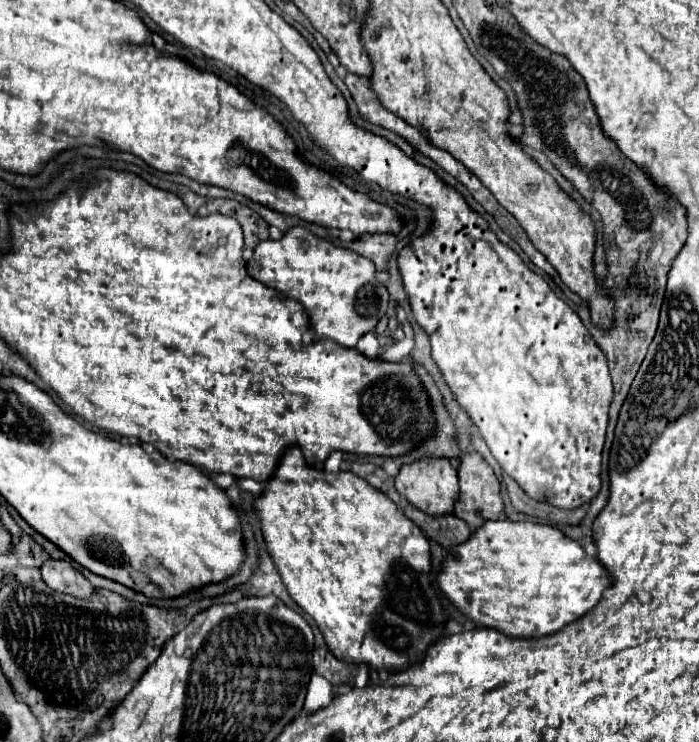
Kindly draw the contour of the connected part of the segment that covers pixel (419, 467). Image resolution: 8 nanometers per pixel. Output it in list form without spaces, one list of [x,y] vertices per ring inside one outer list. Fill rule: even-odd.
[[[424,459],[412,465],[404,465],[396,477],[396,491],[416,509],[430,517],[444,517],[454,511],[458,501],[458,475],[450,467],[448,459]]]

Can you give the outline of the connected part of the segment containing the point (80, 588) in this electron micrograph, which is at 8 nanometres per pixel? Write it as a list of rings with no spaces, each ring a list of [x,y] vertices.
[[[48,559],[40,571],[44,583],[58,593],[66,593],[76,599],[88,599],[94,593],[92,583],[68,561]]]

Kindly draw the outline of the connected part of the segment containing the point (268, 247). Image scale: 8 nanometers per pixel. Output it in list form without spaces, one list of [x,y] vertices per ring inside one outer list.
[[[302,227],[288,229],[278,241],[262,241],[248,261],[248,273],[260,283],[300,301],[312,319],[314,335],[332,339],[342,347],[354,347],[388,309],[388,291],[376,279],[376,267],[370,259],[336,247]]]

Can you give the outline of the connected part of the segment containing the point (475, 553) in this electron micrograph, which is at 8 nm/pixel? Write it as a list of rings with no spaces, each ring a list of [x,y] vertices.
[[[508,519],[486,521],[486,525],[472,533],[468,541],[458,545],[458,557],[446,555],[444,569],[438,575],[444,597],[466,617],[480,623],[480,627],[498,629],[504,635],[522,639],[552,635],[580,619],[600,601],[604,589],[608,589],[612,581],[614,577],[604,569],[604,565],[596,557],[586,555],[586,551],[560,529],[532,521],[514,523]]]

